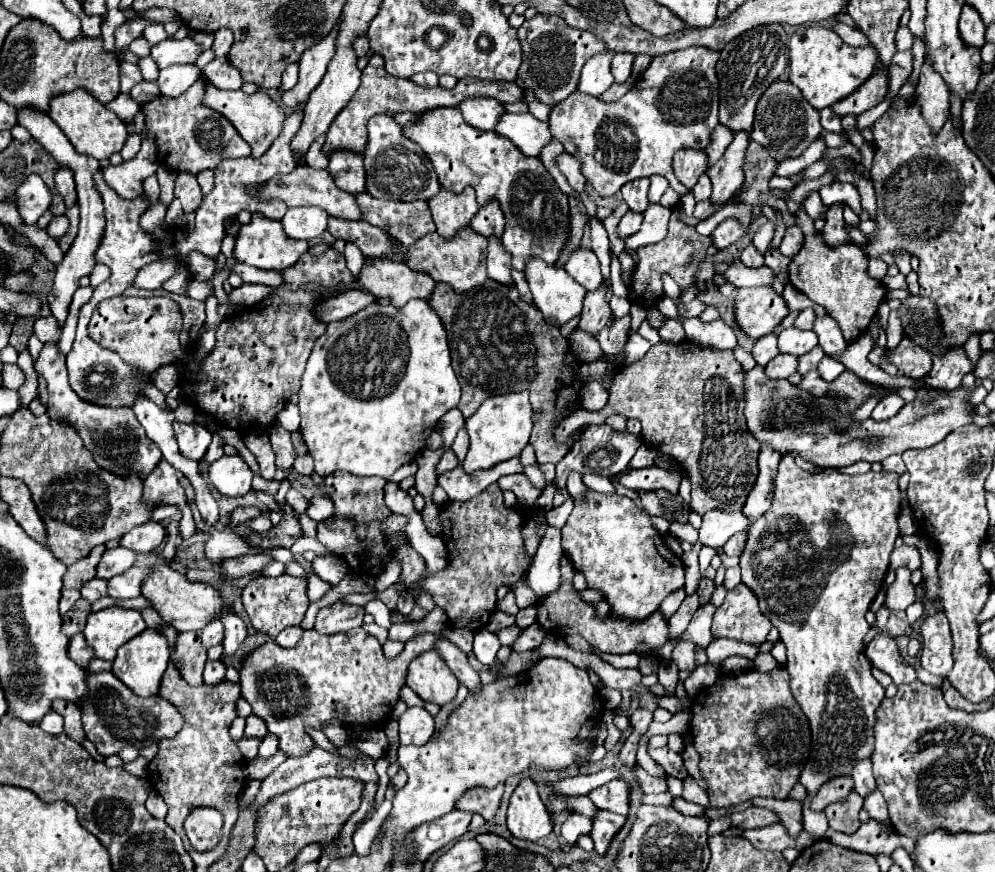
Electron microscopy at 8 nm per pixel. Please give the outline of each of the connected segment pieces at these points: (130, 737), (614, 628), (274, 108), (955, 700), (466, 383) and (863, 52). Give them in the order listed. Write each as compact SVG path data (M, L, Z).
M112 672L88 674L88 688L92 696L88 696L88 700L84 700L84 708L80 708L84 732L102 756L118 754L124 746L144 748L162 738L174 738L184 726L184 716L168 700L160 696L132 696L132 692L128 692L128 688L124 688L124 684L112 676Z
M564 556L562 558L562 586L556 594L544 598L538 602L536 610L538 610L538 624L548 632L558 638L564 640L570 634L580 634L584 636L594 648L602 650L602 652L610 652L610 654L630 654L636 650L636 646L640 642L646 642L652 648L660 648L664 642L668 642L668 622L662 618L660 610L654 612L650 616L650 620L644 620L640 624L632 624L632 620L616 620L616 618L608 618L608 620L600 620L594 612L594 608L584 602L572 586L572 562Z
M200 74L200 78L206 82L204 86L204 98L202 98L202 104L220 112L222 116L226 116L230 120L230 124L238 130L238 134L252 146L252 158L260 158L270 146L272 142L276 140L276 136L280 134L280 128L282 128L282 122L284 122L284 112L282 108L270 100L270 96L262 90L254 92L254 94L244 94L242 90L218 90L214 84L210 84L206 80L204 74Z
M944 682L944 686L942 686L942 694L944 694L944 700L946 700L946 704L948 704L950 708L963 710L968 713L978 711L976 709L977 704L963 698L948 682Z
M488 282L486 286L494 290L476 288L466 292L466 296L456 296L452 288L438 284L430 300L430 306L436 310L448 332L452 366L462 384L458 410L464 418L468 418L478 410L484 398L528 390L532 394L534 412L540 412L530 444L536 450L538 464L556 464L564 458L572 440L578 438L578 434L574 434L566 444L560 444L552 436L554 416L562 414L568 408L568 402L578 402L578 392L582 388L582 382L574 378L578 362L570 354L568 340L560 334L560 330L548 328L540 310L520 300L514 286L498 286L496 282Z
M800 26L790 38L790 82L796 84L804 98L816 108L822 110L840 102L858 90L876 70L878 54L872 46L854 48L848 46L832 30L822 26Z

